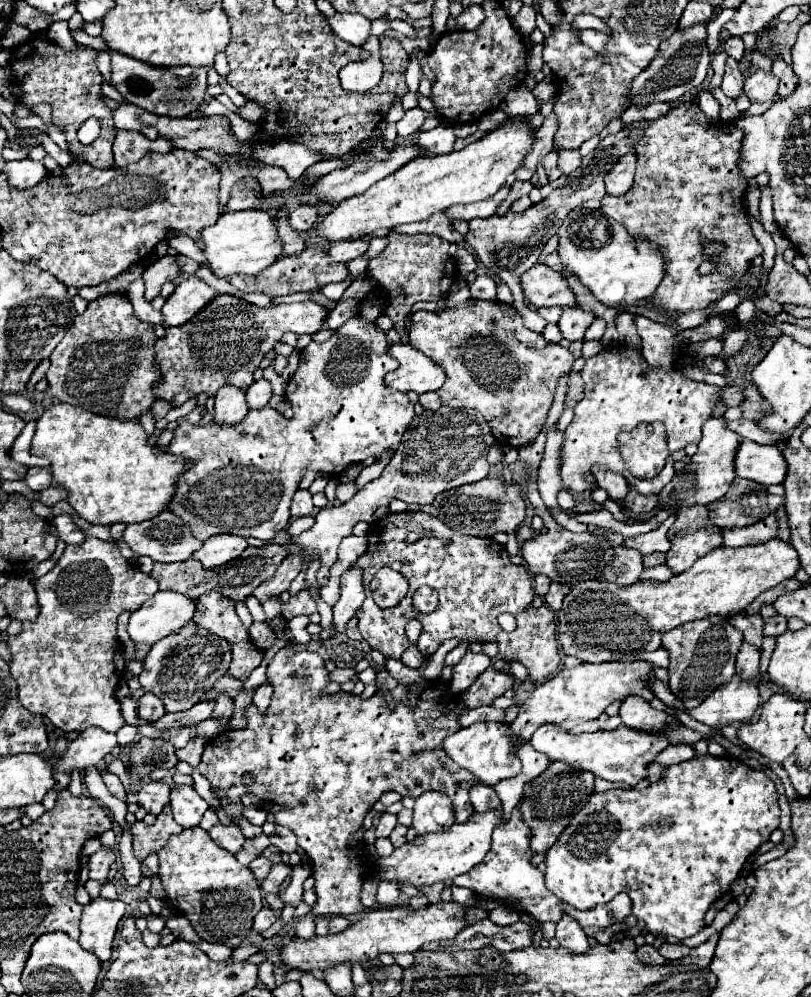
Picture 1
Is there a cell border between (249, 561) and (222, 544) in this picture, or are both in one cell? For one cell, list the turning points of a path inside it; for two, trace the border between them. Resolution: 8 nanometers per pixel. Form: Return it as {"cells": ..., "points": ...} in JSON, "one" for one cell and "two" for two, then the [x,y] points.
{"cells":"two","points":[[193,557],[198,562],[201,562],[205,569],[216,569],[241,556],[242,552],[249,546]]}

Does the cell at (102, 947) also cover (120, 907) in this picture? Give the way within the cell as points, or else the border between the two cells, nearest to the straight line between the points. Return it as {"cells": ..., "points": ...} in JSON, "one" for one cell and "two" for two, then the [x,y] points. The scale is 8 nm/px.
{"cells":"one","points":[[105,927]]}

